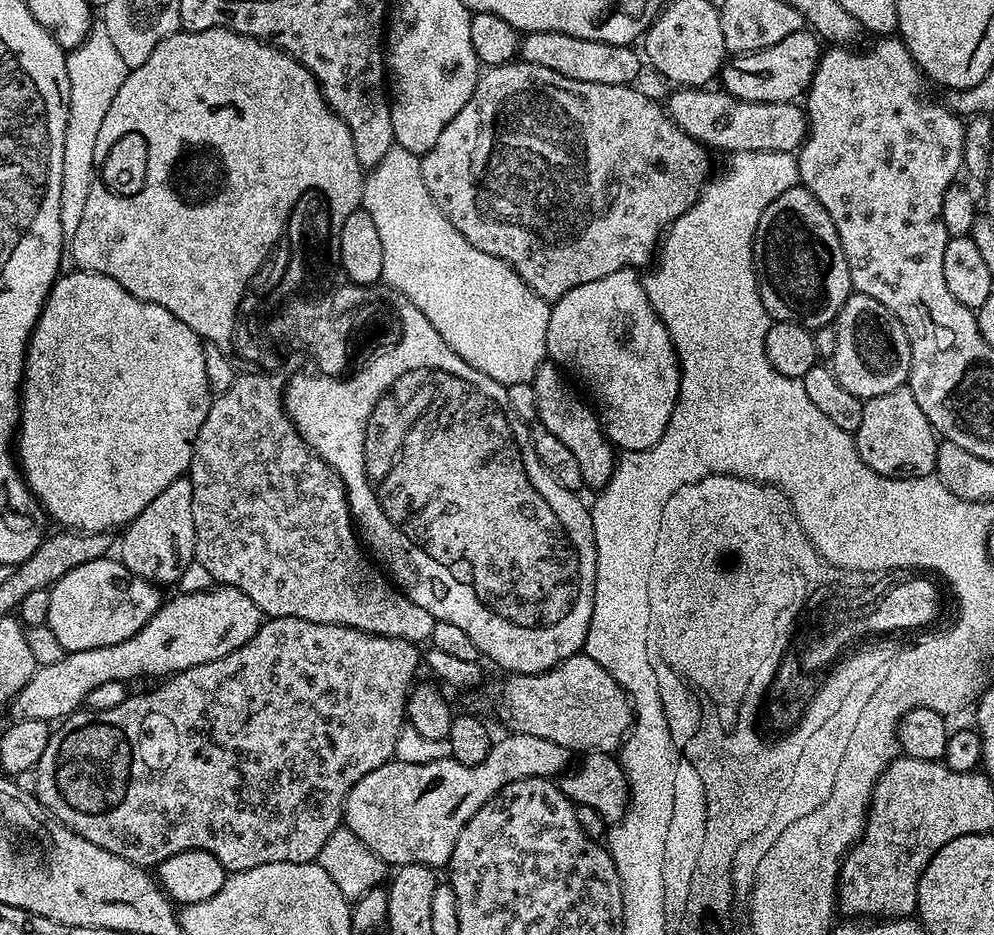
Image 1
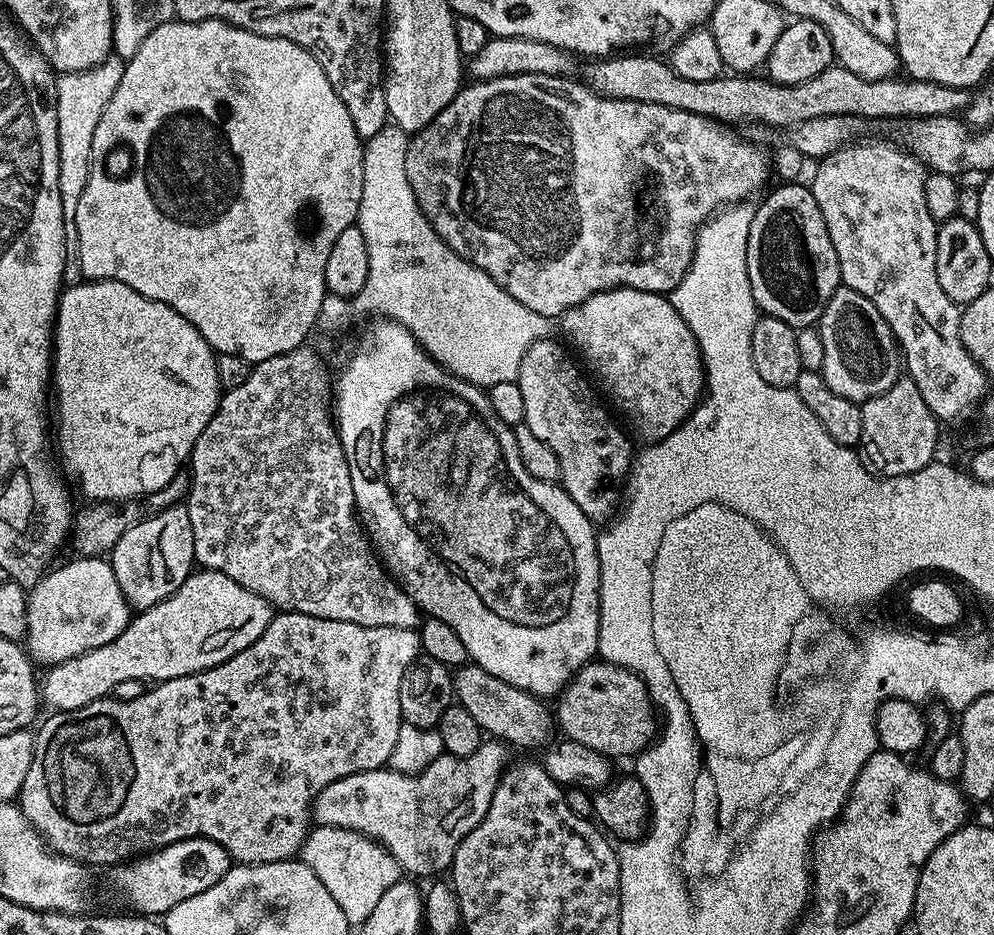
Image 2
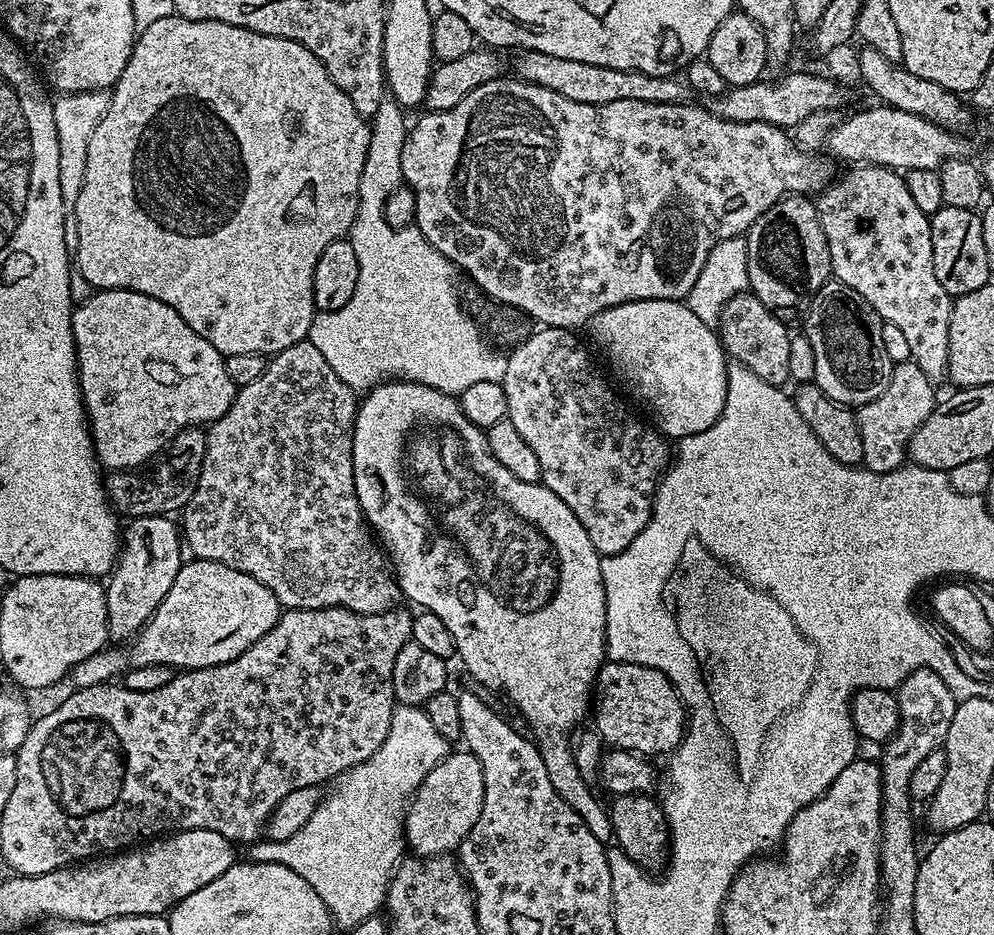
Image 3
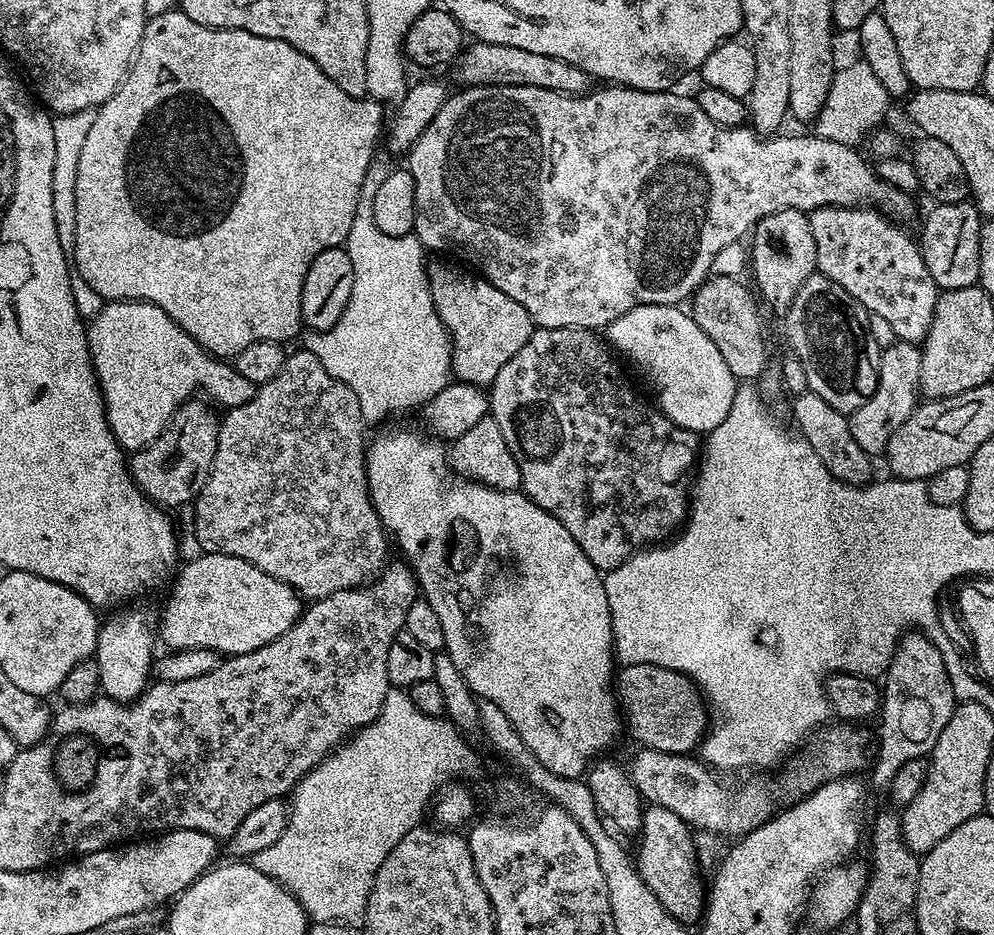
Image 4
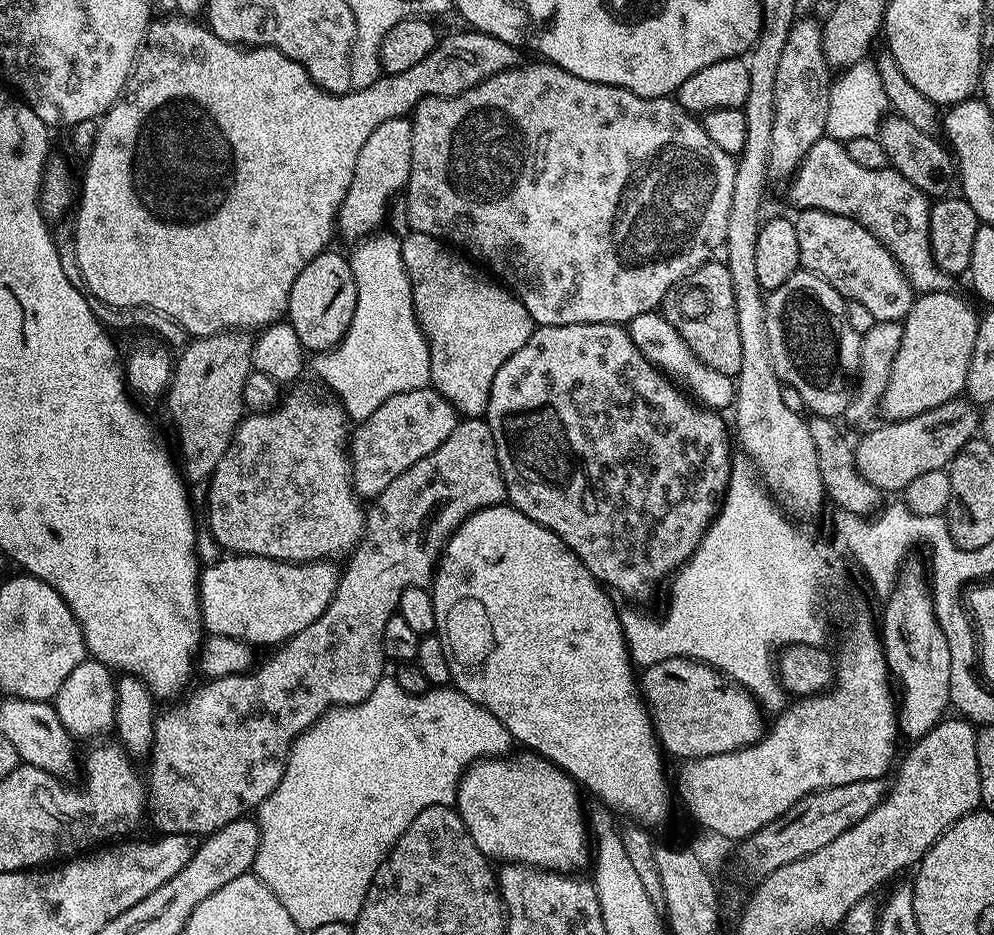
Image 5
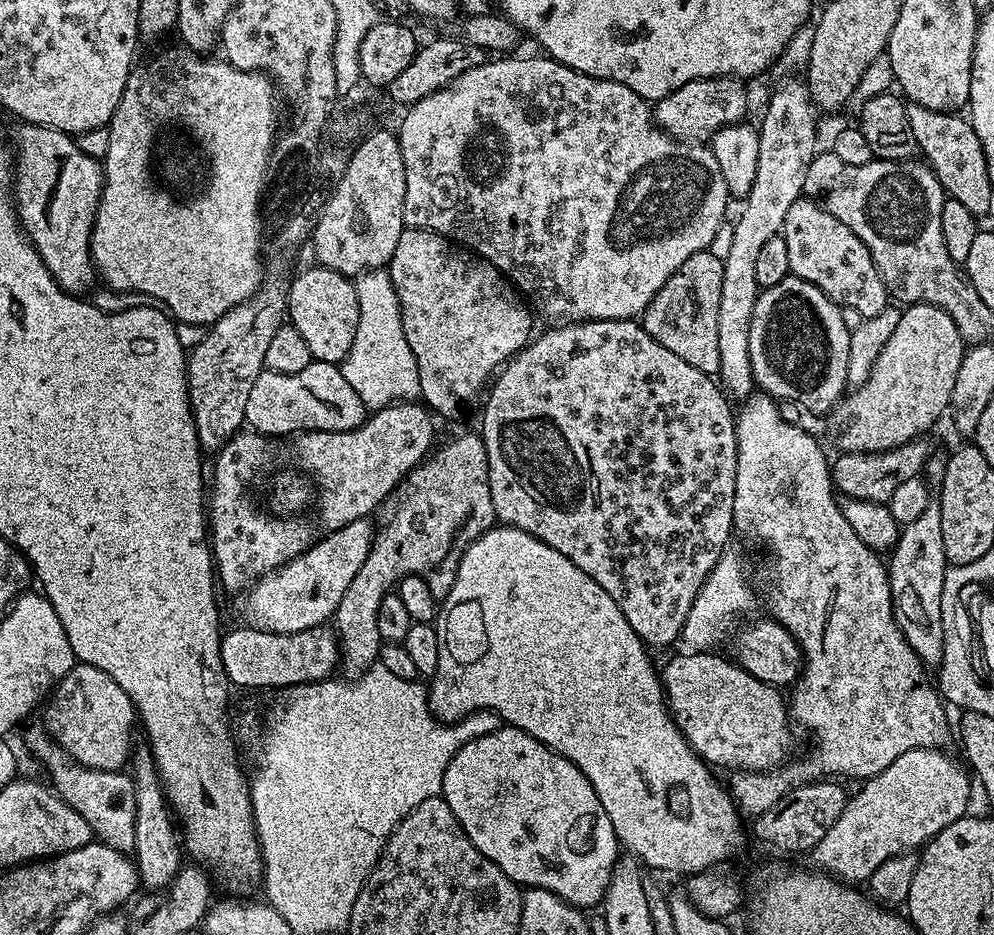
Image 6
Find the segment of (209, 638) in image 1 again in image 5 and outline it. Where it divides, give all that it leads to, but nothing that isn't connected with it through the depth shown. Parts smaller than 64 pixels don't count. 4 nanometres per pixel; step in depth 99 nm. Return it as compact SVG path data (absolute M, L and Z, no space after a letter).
M228 554L217 564L201 571L198 576L200 589L200 618L203 627L214 635L244 640L251 646L272 644L279 646L292 636L296 636L306 626L322 617L323 611L334 598L340 584L341 569L327 560L312 560L308 564L287 564L281 560L271 560L261 556L241 556Z

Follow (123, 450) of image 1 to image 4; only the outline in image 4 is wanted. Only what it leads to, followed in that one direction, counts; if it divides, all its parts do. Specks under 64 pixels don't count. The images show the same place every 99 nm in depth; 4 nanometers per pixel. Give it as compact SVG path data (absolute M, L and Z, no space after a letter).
M113 300L103 307L87 325L88 349L92 355L96 381L100 383L100 393L104 396L104 413L108 425L120 447L129 453L154 442L173 414L197 393L205 392L200 394L224 410L237 408L254 398L257 385L252 384L250 378L242 378L242 374L238 374L231 363L212 355L198 341L190 338L190 334L186 334L186 330L182 330L182 326L178 326L178 322L174 322L166 310L145 300Z

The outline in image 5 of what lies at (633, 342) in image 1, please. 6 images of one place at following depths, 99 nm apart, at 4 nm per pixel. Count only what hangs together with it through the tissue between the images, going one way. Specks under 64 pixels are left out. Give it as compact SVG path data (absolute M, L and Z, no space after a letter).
M659 311L638 314L638 318L634 318L627 325L627 330L640 353L665 376L671 378L677 385L683 386L687 395L695 403L713 410L733 407L736 398L736 385L733 377L718 374L718 370L703 364Z

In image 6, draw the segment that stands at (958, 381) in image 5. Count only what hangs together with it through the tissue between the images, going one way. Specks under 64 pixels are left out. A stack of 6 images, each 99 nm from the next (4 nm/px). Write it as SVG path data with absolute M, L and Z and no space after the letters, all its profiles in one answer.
M910 304L901 311L898 326L890 334L890 342L882 346L882 352L870 370L870 378L841 399L834 409L834 417L840 423L840 452L885 452L902 446L924 434L936 424L940 415L949 411L954 394L954 378L958 378L958 366L966 345L954 318L933 304Z

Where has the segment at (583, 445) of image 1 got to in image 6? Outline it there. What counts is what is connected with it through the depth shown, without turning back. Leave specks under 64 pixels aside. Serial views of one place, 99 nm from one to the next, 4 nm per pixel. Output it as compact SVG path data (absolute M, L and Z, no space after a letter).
M635 319L585 320L556 327L560 328L552 328L525 344L499 369L486 392L488 401L484 404L482 435L494 514L501 525L526 530L526 534L546 542L546 546L552 546L558 550L558 554L566 554L566 558L570 558L578 570L590 574L590 578L594 578L594 582L598 582L598 586L602 586L602 590L614 598L618 610L626 614L626 622L634 626L645 645L672 644L681 639L690 606L694 606L694 598L729 547L728 539L734 536L736 418L734 408L731 408L733 405L713 377L698 370L698 366L690 366L690 362L678 358L678 354L666 350L662 342L654 342L654 338L646 334L643 323Z

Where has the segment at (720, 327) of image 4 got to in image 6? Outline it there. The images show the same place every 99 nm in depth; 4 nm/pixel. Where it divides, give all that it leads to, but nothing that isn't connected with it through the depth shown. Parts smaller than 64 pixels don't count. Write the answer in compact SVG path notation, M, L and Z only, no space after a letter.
M709 250L690 254L682 266L670 277L654 294L654 298L646 306L642 313L642 323L646 334L654 338L654 342L662 342L666 350L671 350L673 354L678 354L690 366L698 366L707 376L715 377L720 370L720 359L718 358L718 298L722 298L722 274L724 273L724 262L719 255L715 256L715 251Z

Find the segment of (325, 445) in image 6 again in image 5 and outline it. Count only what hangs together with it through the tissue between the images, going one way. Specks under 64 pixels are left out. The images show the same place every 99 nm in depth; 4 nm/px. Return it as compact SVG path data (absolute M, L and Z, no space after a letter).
M431 386L418 390L406 390L402 394L394 394L390 398L386 398L386 402L382 402L382 406L378 406L378 410L374 410L374 414L370 414L370 418L359 421L355 425L350 436L352 486L356 490L356 495L361 498L374 498L378 494L382 494L382 490L386 490L386 486L390 486L390 482L394 482L394 478L398 478L398 474L410 470L410 466L414 466L414 462L418 462L422 458L426 458L426 454L438 450L438 446L442 446L442 442L446 442L446 438L450 438L457 422L456 408Z

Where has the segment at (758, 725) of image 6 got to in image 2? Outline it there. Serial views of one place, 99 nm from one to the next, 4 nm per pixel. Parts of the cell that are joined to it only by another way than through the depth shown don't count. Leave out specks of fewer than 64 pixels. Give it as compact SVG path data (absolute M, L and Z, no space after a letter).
M593 662L576 672L576 677L565 686L554 705L554 720L565 737L574 742L582 742L582 746L590 746L590 750L598 750L609 758L616 756L632 756L651 745L658 735L658 709L652 702L648 686L637 672L626 670L617 664Z

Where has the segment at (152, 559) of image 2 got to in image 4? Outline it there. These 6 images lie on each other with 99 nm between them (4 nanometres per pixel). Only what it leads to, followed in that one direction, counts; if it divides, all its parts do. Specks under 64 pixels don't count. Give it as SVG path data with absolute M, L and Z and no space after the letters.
M128 606L125 607L123 610L125 612L117 611L115 614L117 616L112 616L109 618L109 620L105 619L103 623L100 625L100 633L98 634L98 642L96 643L96 650L94 653L94 659L96 662L96 665L98 666L98 674L99 674L99 682L100 682L100 689L101 693L103 695L111 697L112 700L116 700L120 703L132 703L136 699L139 699L141 693L145 691L147 687L149 687L151 678L152 678L152 663L154 659L154 652L152 652L152 636L154 640L154 635L156 632L156 620L155 617L152 618L152 612L148 608L132 608L136 606Z

